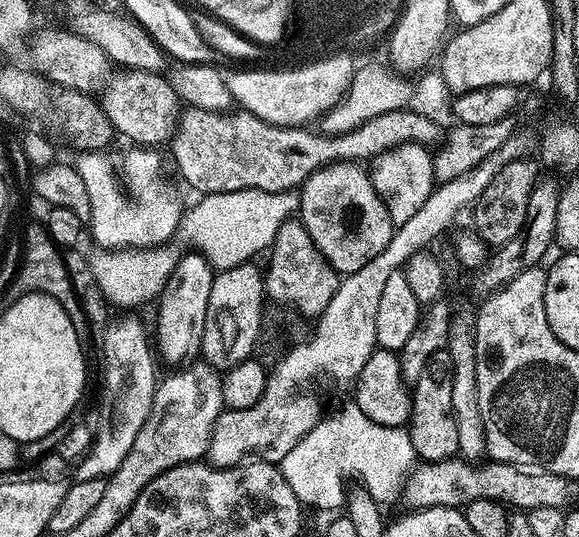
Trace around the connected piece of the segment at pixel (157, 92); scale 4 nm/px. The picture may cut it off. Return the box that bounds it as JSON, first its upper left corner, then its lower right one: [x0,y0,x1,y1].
[99,70,178,146]

